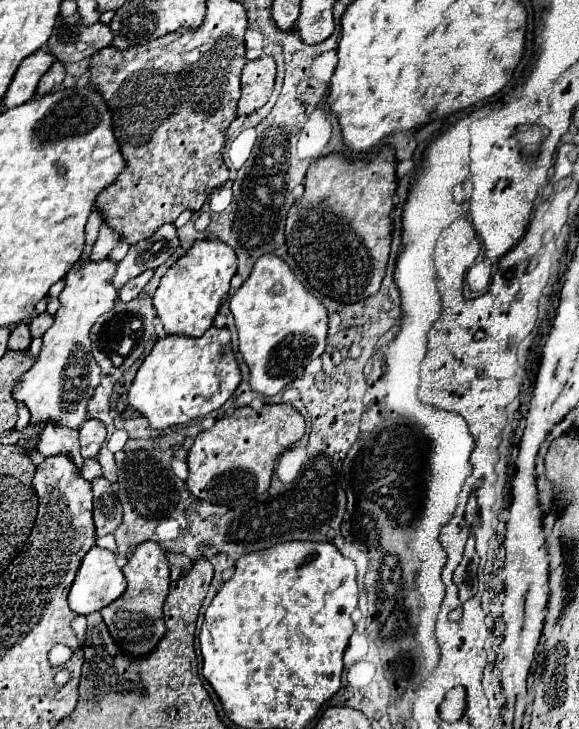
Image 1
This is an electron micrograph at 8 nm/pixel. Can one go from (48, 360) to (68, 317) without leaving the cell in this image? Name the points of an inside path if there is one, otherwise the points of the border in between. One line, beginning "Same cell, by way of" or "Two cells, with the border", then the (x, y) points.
Same cell, by way of (54, 362)

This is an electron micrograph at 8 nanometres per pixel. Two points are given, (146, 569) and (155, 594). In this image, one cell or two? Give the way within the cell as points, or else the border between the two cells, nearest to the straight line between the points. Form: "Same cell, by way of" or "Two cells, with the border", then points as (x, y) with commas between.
Same cell, by way of (153, 582)

